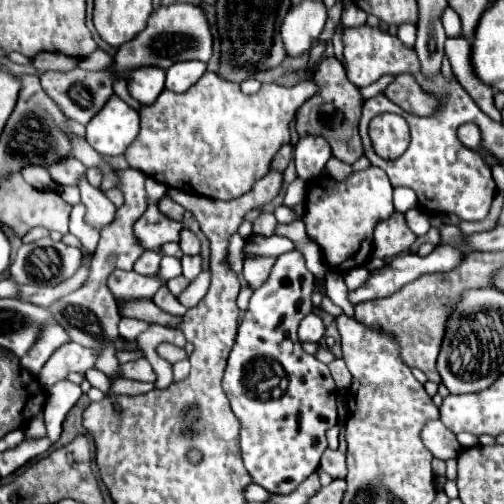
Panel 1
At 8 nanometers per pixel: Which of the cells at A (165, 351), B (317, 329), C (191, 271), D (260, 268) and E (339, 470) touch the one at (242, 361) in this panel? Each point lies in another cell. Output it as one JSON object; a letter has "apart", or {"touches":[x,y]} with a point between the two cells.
{"A":"apart","B":{"touches":[298,327]},"C":"apart","D":{"touches":[267,276]},"E":{"touches":[321,456]}}

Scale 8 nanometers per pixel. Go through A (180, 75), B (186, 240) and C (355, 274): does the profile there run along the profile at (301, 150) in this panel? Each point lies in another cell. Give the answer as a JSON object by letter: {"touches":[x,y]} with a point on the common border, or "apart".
{"A":"apart","B":"apart","C":"apart"}

